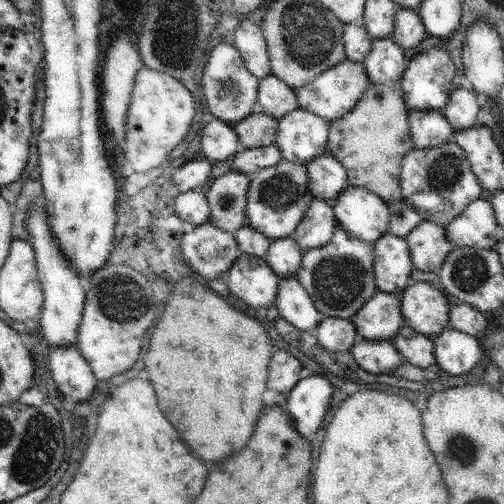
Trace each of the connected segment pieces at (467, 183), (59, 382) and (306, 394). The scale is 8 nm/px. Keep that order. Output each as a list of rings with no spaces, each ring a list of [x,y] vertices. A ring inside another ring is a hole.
[[[451,139],[421,155],[416,148],[412,148],[402,160],[400,190],[406,206],[418,212],[423,219],[445,226],[460,216],[468,204],[480,198],[483,188],[472,172],[466,153]]]
[[[77,347],[51,348],[49,359],[52,378],[64,397],[64,408],[68,412],[95,396],[98,380]]]
[[[322,374],[303,375],[300,382],[286,395],[286,410],[294,420],[300,436],[308,438],[318,432],[330,408],[334,387]]]

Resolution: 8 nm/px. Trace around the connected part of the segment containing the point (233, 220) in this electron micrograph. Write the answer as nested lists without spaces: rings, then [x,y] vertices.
[[[229,170],[211,181],[205,194],[211,208],[210,222],[232,234],[247,224],[247,192],[254,176]]]

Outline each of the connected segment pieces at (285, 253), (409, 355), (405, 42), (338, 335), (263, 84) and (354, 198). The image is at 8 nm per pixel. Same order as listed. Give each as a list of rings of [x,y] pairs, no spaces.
[[[292,237],[271,241],[265,260],[281,279],[297,276],[303,251]]]
[[[406,324],[392,338],[392,342],[404,360],[418,366],[418,368],[430,368],[436,362],[433,338],[416,332]]]
[[[402,8],[398,10],[394,18],[394,32],[392,33],[392,40],[410,50],[416,48],[424,38],[427,36],[427,30],[420,18],[418,8]]]
[[[326,317],[313,331],[316,340],[324,350],[344,352],[362,339],[362,334],[356,332],[351,319]]]
[[[272,73],[259,81],[257,92],[254,113],[262,112],[279,120],[300,107],[297,92]]]
[[[349,186],[332,205],[338,226],[352,238],[375,243],[388,230],[388,203],[366,188]]]

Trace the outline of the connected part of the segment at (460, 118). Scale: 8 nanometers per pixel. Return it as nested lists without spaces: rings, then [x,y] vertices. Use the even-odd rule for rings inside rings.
[[[455,85],[450,92],[448,102],[442,110],[455,132],[468,130],[477,124],[476,114],[481,106],[478,105],[476,98],[474,90],[468,90],[461,85]]]

